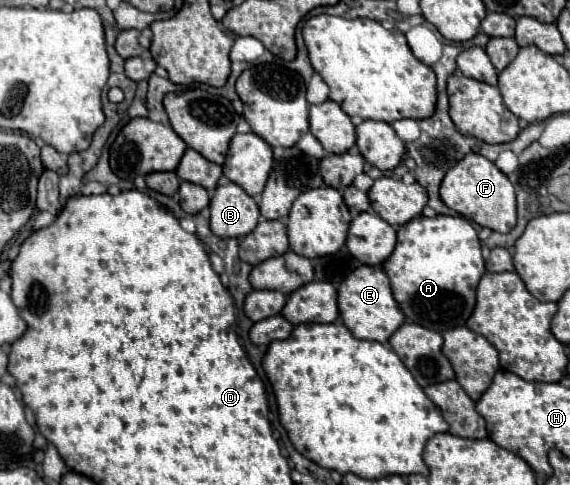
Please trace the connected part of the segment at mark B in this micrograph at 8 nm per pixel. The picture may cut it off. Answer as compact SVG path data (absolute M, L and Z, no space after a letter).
M236 183L218 187L210 199L210 229L218 237L244 237L258 223L256 201Z

